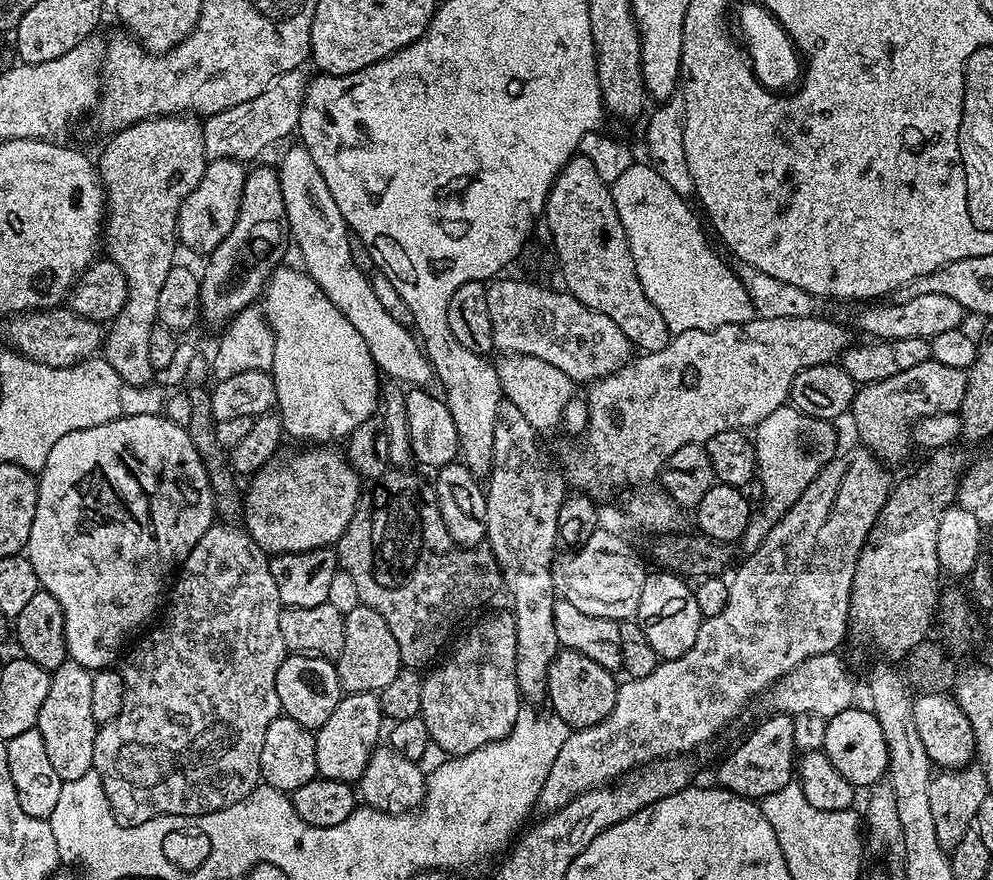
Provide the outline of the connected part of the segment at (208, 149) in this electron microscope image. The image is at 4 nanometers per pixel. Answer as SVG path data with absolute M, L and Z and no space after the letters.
M297 70L282 74L271 88L258 94L258 98L207 117L203 121L205 155L211 160L230 158L244 164L255 156L262 155L271 144L286 139L291 132L293 135L300 126L304 92L308 89L309 77L302 73L303 71Z

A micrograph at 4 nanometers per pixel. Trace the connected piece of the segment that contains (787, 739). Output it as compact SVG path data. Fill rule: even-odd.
M771 714L724 761L720 764L720 769L716 772L715 783L719 787L730 790L739 796L745 796L748 800L757 802L764 797L774 794L774 790L782 790L782 786L793 783L794 780L794 756L797 751L794 742L794 726L792 725L793 717L787 714Z

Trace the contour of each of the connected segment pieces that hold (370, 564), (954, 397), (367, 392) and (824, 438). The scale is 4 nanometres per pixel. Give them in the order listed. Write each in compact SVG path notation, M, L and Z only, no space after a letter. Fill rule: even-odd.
M412 470L385 472L373 483L376 485L369 492L367 489L361 495L348 523L348 531L342 534L338 552L341 557L352 552L353 558L360 563L344 564L342 571L354 577L360 602L370 610L378 610L378 614L386 618L386 626L390 626L390 634L394 634L398 642L401 665L420 670L424 668L423 664L431 665L437 659L435 656L439 654L440 647L445 643L444 648L453 639L454 633L461 627L463 616L470 615L496 591L501 591L502 577L491 548L462 548L454 542L454 538L450 538L446 522L442 522L435 487L408 471ZM354 532L360 532L356 540L352 540Z
M930 359L910 366L910 370L902 370L902 374L894 374L894 378L857 387L850 417L856 423L859 443L889 465L906 459L908 447L911 449L914 444L912 425L924 416L959 413L967 385L965 369Z
M281 266L277 268L273 272L271 280L268 281L267 288L262 293L262 312L268 324L272 327L272 333L274 334L274 362L270 369L270 375L274 382L274 390L276 391L275 407L278 409L283 431L287 435L289 432L296 440L308 440L304 442L311 442L316 446L328 446L333 442L343 441L345 438L351 436L352 431L358 426L362 426L362 422L373 419L374 413L378 408L378 384L376 388L378 369L374 358L368 352L368 347L362 338L362 334L358 334L358 330L354 330L354 326L350 326L350 322L341 314L338 306L334 306L334 302L330 302L330 298L326 298L324 291L312 281L311 276L307 272L303 270L295 272L294 269L288 267Z
M785 406L774 410L770 418L763 420L754 429L756 445L756 467L758 469L758 485L764 491L764 501L752 513L752 520L746 526L742 541L745 553L758 550L774 527L784 515L798 502L798 498L810 486L810 482L822 467L812 453L804 452L804 444L817 444L820 448L832 448L836 444L836 432L827 420L816 420L807 416L797 408ZM756 435L756 436L755 436Z

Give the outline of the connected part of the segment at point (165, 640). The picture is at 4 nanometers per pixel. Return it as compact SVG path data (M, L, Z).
M213 523L212 527L206 530L206 534L198 538L194 550L190 550L190 554L183 562L182 571L175 577L176 585L173 588L171 585L170 595L167 597L168 609L165 610L160 625L132 653L129 651L123 657L124 665L122 660L118 671L124 679L124 705L118 718L114 718L97 731L92 766L106 790L106 798L112 807L114 818L125 828L133 828L159 816L195 818L207 816L210 812L220 812L234 802L244 799L261 783L262 738L266 738L266 726L270 726L270 722L274 722L274 718L281 715L276 679L278 666L282 666L286 655L282 630L278 630L282 605L278 598L278 586L274 586L274 574L270 574L269 559L269 553L263 552L258 542L254 542L254 538L243 527L231 528L228 524Z

